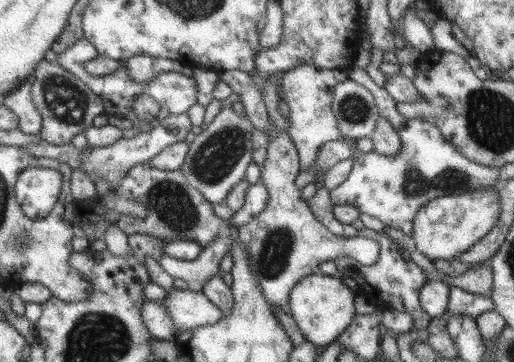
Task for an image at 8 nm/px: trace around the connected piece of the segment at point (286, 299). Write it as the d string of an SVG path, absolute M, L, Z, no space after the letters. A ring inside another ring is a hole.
M241 70L222 71L219 74L220 81L228 84L231 90L239 95L247 118L254 128L268 133L270 137L267 144L267 160L261 166L261 180L269 192L269 202L261 213L247 224L238 227L238 241L241 248L249 254L251 273L259 282L265 300L271 307L277 306L283 312L291 314L291 290L301 278L318 272L321 262L349 256L358 263L370 267L379 259L381 248L376 240L362 234L351 238L337 236L317 220L307 199L301 196L301 190L295 185L295 178L303 170L300 167L298 150L288 136L288 132L270 126L271 121L263 94L252 77L253 74Z

